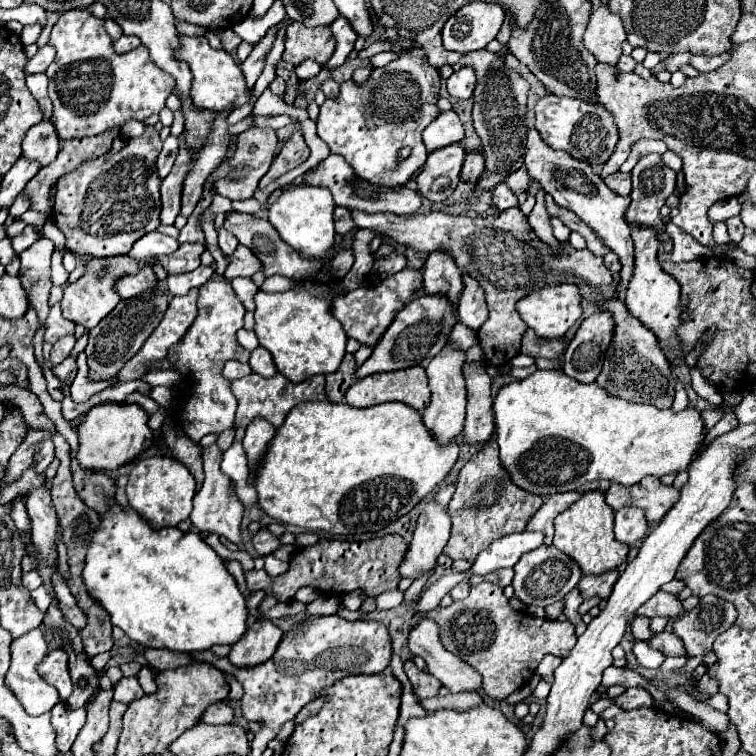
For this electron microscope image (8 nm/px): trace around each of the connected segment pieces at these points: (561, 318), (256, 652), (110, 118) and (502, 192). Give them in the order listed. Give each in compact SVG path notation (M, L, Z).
M552 284L520 298L516 312L540 338L560 338L582 314L576 286Z
M256 620L248 626L246 634L232 646L228 658L236 666L256 666L272 658L282 630L270 620Z
M88 10L64 12L54 26L48 44L56 48L56 60L46 70L46 76L50 78L48 92L54 104L54 124L60 138L64 140L98 136L106 130L120 130L126 120L144 120L152 114L158 114L164 108L166 98L172 94L172 88L176 86L176 80L152 62L144 44L118 56L112 50L112 40L104 30L104 20L94 18Z
M498 184L498 186L492 190L492 198L494 198L494 206L496 206L498 210L506 210L506 208L518 206L516 194L514 194L506 184Z

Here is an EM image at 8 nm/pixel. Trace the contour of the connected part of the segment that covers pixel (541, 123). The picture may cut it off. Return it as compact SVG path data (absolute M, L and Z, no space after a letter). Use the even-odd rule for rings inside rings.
M546 94L536 102L536 130L554 150L564 150L574 158L590 162L592 166L604 164L618 144L618 128L604 106L554 94Z

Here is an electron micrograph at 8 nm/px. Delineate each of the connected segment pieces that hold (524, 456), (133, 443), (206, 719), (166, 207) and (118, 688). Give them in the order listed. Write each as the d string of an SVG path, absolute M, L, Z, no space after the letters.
M536 370L526 380L504 386L494 398L494 424L500 460L510 478L516 486L540 496L574 492L594 480L634 486L646 476L662 478L666 474L678 474L698 456L706 436L700 410L694 406L688 406L682 412L672 412L648 404L632 404L610 396L596 382L580 384L558 370Z
M104 402L94 406L78 424L80 450L76 454L82 468L88 470L116 470L122 464L132 462L140 452L148 450L154 440L154 432L148 428L148 414L138 404Z
M214 702L200 716L200 722L204 724L230 724L232 720L234 720L234 712L228 706L228 702Z
M180 148L178 158L174 162L172 172L162 180L162 212L160 212L160 222L162 224L174 224L178 212L180 212L180 200L182 200L182 182L190 170L192 156L188 148Z
M122 678L116 686L114 686L114 700L130 704L136 698L142 698L144 690L138 684L138 678Z

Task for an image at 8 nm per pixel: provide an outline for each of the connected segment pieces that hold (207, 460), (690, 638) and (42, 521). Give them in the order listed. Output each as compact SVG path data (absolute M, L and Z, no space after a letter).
M212 444L208 448L202 448L200 450L202 454L202 464L204 464L204 484L200 488L200 492L194 496L194 510L190 514L190 520L192 524L200 530L200 532L214 532L214 534L224 534L230 542L238 544L240 550L244 550L244 544L242 544L242 538L240 538L240 520L242 520L242 512L244 512L244 506L242 502L238 500L238 496L232 492L230 484L232 480L222 474L220 470L220 462L222 462L222 450Z
M704 596L700 604L678 616L672 624L672 632L682 638L688 656L704 656L712 650L714 640L728 630L736 620L736 608L718 596Z
M40 484L38 488L32 488L28 492L26 498L26 508L28 508L28 516L32 518L32 536L34 536L34 544L40 552L40 576L44 580L44 586L48 588L48 592L52 594L52 572L54 568L54 560L58 556L56 552L56 510L50 498L50 488L46 488L46 484Z

